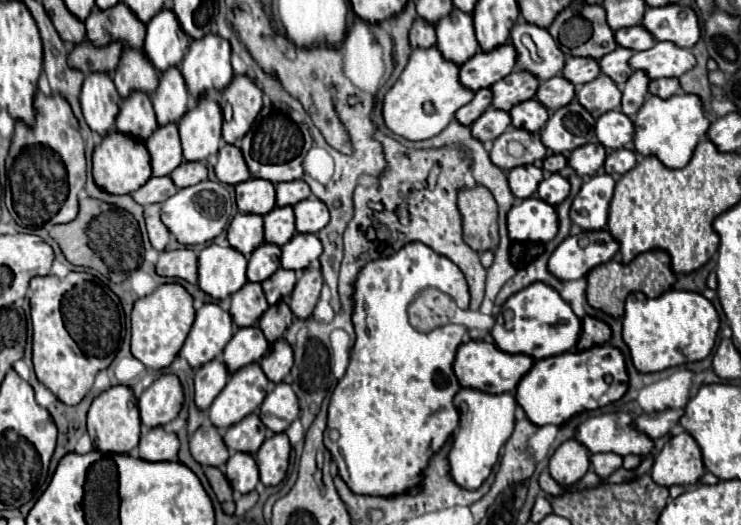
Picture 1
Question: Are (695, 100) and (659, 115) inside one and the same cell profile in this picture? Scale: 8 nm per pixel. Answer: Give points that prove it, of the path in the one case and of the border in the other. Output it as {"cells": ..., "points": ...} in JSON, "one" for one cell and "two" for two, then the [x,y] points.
{"cells":"one","points":[[675,105]]}

